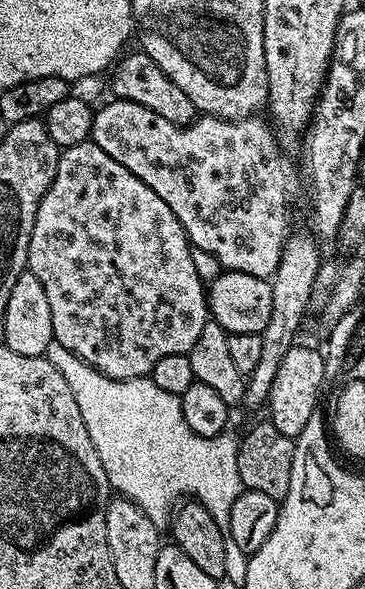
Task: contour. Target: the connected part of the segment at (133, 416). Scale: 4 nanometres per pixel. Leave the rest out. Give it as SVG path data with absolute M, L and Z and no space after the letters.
M56 342L50 344L47 355L49 361L63 374L63 378L67 378L67 386L71 386L75 402L79 402L83 426L87 426L87 434L91 434L91 442L95 442L95 450L103 462L110 489L118 497L135 502L135 506L139 506L139 510L143 510L143 514L147 514L147 518L151 518L159 530L170 527L171 517L182 498L196 498L217 524L228 525L231 506L235 506L235 498L239 498L243 490L239 478L239 440L236 435L222 434L203 438L203 434L195 434L195 430L187 426L187 418L183 418L181 397L167 394L167 390L159 390L152 378L140 376L134 380L116 380L92 368L83 362L83 358L71 354L71 350Z

